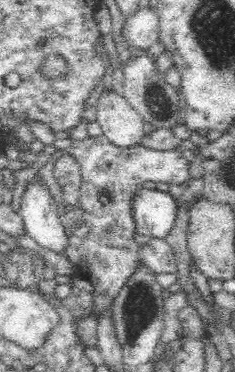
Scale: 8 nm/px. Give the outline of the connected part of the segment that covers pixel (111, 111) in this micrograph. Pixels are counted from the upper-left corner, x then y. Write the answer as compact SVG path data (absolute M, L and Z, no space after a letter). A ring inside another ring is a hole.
M104 91L94 106L97 122L112 144L126 148L138 145L143 139L145 122L130 108L123 96L115 91Z

